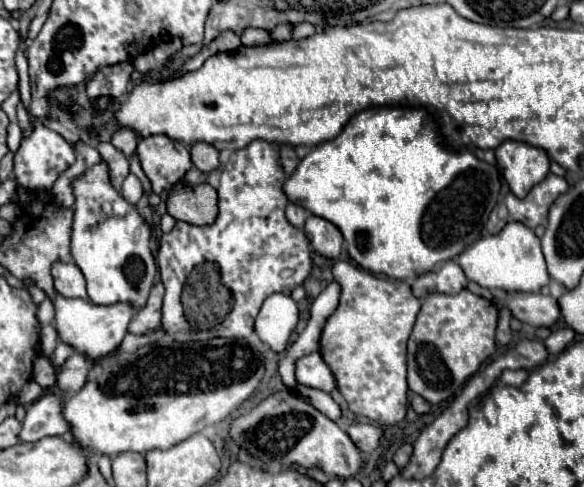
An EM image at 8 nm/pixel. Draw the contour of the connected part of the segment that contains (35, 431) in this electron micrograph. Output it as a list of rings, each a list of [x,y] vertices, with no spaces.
[[[45,394],[27,408],[19,438],[23,442],[37,442],[45,436],[61,436],[71,430],[63,418],[63,398],[59,394]]]

